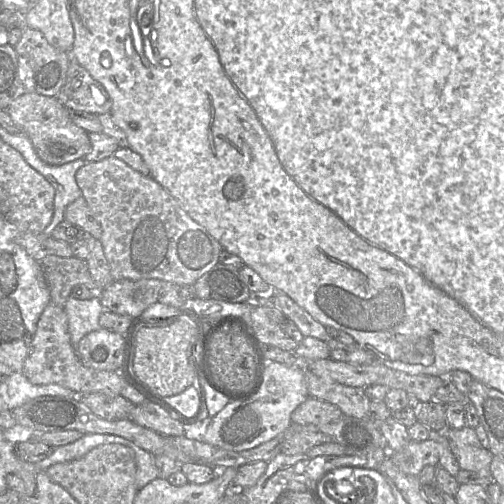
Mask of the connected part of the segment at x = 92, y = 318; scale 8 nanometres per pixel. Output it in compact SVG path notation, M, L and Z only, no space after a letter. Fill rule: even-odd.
M100 292L88 300L79 300L70 295L64 309L68 317L71 344L76 350L82 337L100 328L99 317L103 311Z

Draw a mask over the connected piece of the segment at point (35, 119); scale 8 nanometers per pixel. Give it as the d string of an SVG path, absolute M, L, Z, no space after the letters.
M35 92L25 93L5 110L21 133L27 135L39 158L47 164L58 166L83 159L91 151L89 133L77 126L67 109L57 97Z

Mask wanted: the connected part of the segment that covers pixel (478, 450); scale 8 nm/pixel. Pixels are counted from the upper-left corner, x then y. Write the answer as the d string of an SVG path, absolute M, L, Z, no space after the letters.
M464 426L461 429L447 428L443 432L450 449L462 470L472 471L480 476L482 482L491 480L491 462L493 454L482 446L474 428Z

